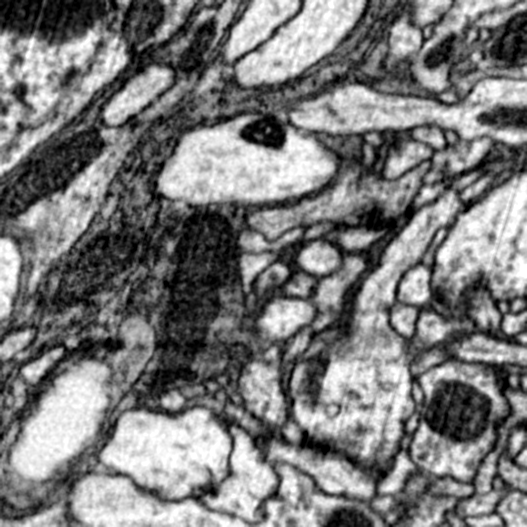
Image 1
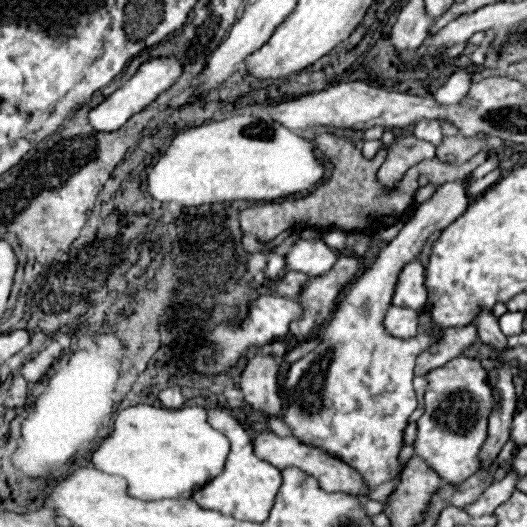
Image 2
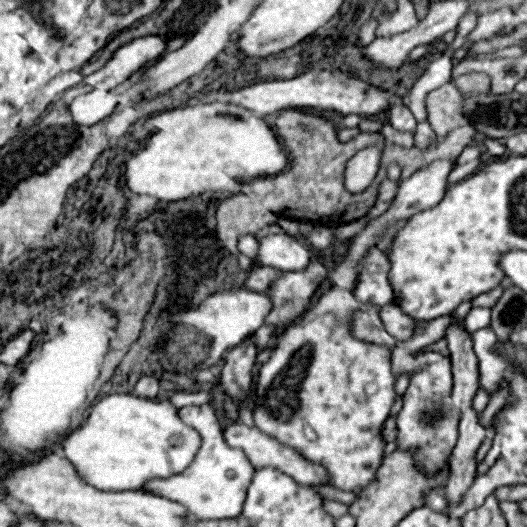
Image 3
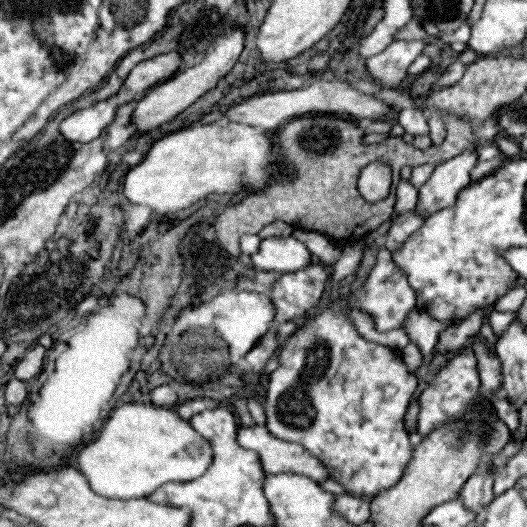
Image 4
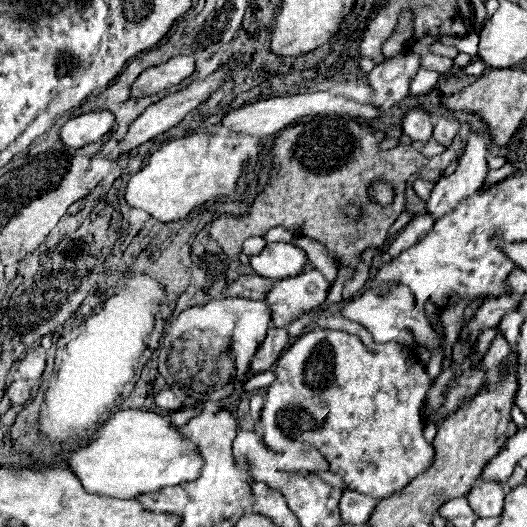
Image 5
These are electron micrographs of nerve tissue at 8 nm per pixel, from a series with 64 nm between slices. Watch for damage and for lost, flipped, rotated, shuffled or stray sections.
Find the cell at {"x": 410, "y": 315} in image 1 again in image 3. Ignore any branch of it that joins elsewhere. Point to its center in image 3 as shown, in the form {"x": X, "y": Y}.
{"x": 369, "y": 327}

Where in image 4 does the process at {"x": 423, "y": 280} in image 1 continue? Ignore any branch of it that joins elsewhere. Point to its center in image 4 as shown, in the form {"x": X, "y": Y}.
{"x": 387, "y": 297}

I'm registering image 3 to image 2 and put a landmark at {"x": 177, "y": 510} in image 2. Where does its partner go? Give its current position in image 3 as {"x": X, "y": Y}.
{"x": 150, "y": 502}

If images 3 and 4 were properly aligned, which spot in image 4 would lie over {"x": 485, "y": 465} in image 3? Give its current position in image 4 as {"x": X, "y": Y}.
{"x": 505, "y": 456}

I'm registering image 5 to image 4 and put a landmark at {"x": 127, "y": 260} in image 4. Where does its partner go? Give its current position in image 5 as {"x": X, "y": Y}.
{"x": 130, "y": 264}

